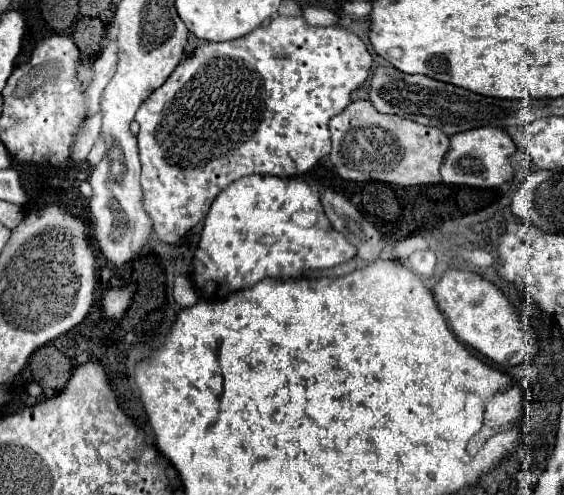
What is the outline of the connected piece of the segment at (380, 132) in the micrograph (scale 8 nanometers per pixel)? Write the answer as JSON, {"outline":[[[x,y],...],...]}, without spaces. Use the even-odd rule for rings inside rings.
{"outline":[[[361,99],[349,103],[343,113],[333,117],[329,131],[333,137],[329,159],[345,181],[383,181],[399,187],[441,183],[439,167],[449,149],[449,137],[435,127],[419,125],[397,115],[383,115]]]}

